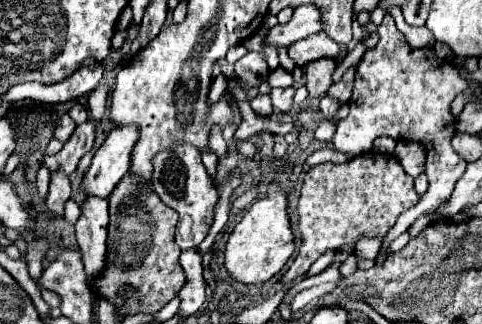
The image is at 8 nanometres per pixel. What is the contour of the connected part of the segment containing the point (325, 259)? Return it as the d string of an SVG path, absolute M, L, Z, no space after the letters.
M329 249L329 251L325 251L313 265L311 265L311 269L309 269L309 273L307 273L307 277L311 277L311 275L315 275L315 273L321 273L327 265L331 265L331 261L333 261L333 255L335 255L335 249Z

